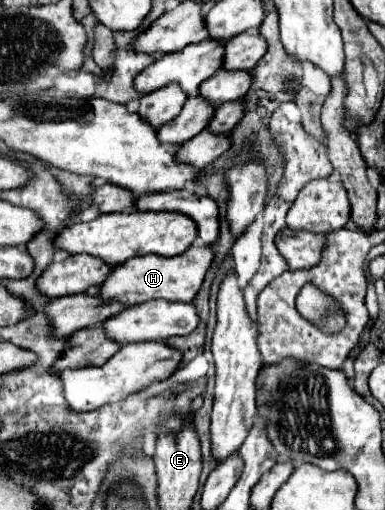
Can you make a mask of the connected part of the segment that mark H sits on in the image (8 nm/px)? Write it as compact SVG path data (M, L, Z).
M193 245L183 255L175 255L175 257L159 257L159 255L133 257L133 259L121 263L121 267L113 267L111 275L101 285L99 295L103 295L103 299L121 301L129 307L137 305L137 303L145 303L149 299L191 303L205 281L205 273L209 271L213 257L215 257L213 249L207 245L205 247Z

